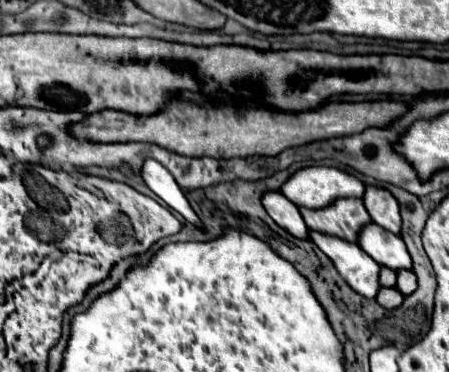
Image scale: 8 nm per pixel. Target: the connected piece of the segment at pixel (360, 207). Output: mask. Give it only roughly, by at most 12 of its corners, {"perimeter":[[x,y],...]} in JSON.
{"perimeter":[[362,199],[298,209],[308,229],[356,243],[370,223]]}

